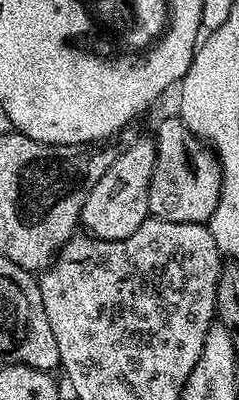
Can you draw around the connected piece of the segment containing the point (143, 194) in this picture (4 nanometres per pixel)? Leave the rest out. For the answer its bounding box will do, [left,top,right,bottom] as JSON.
[80,136,156,241]

